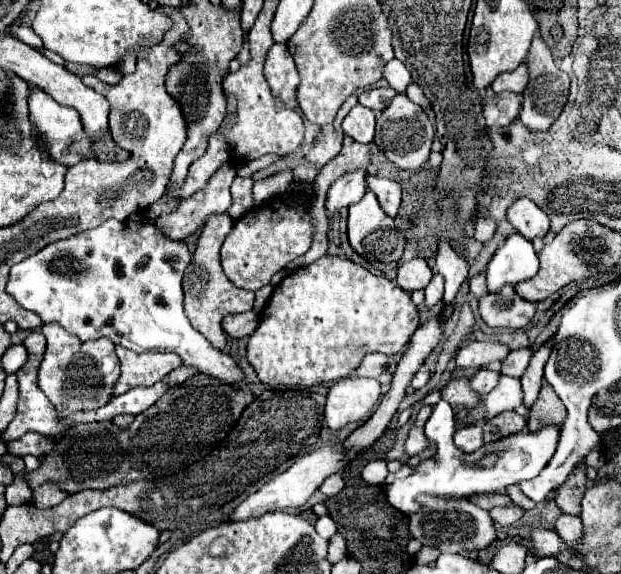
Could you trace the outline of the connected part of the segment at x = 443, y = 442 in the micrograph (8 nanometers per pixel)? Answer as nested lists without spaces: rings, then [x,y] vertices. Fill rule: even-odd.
[[[438,401],[434,405],[434,411],[430,419],[426,421],[426,433],[428,439],[434,439],[438,449],[436,455],[430,459],[420,461],[412,475],[404,479],[396,479],[388,485],[386,497],[392,507],[402,511],[404,515],[420,513],[420,495],[432,495],[432,497],[444,497],[444,499],[470,499],[474,495],[488,495],[488,493],[500,493],[508,485],[532,479],[540,473],[544,463],[550,461],[554,455],[554,449],[558,445],[560,429],[556,427],[542,427],[538,433],[520,431],[516,435],[504,437],[494,443],[482,445],[474,453],[464,453],[452,443],[452,429],[454,429],[454,413],[452,407],[446,401]]]

